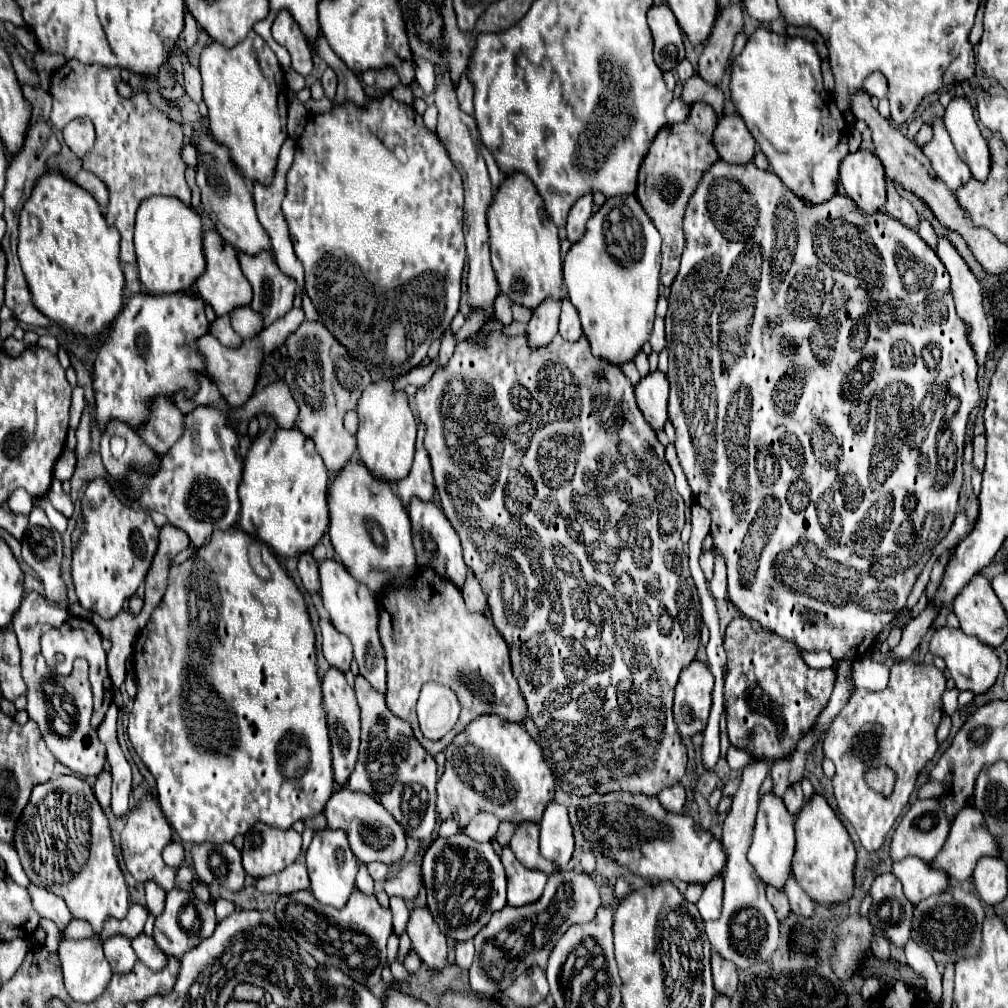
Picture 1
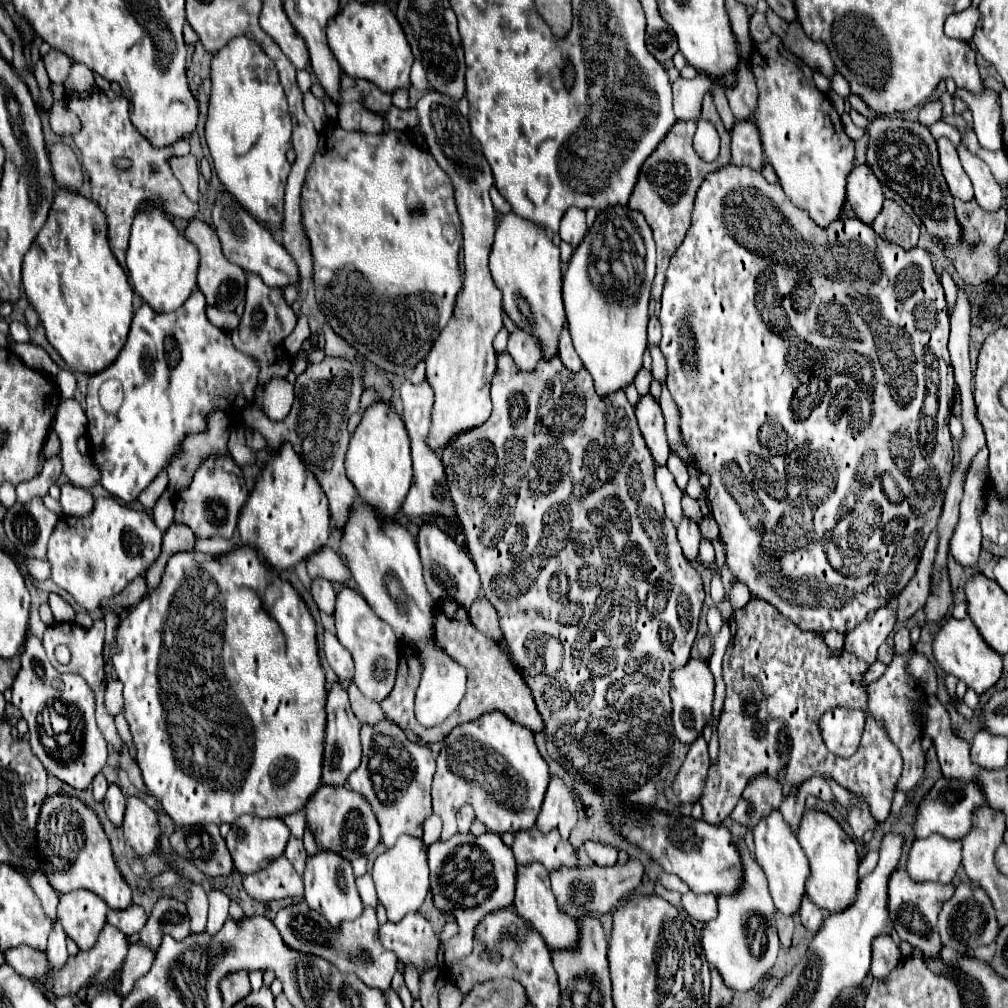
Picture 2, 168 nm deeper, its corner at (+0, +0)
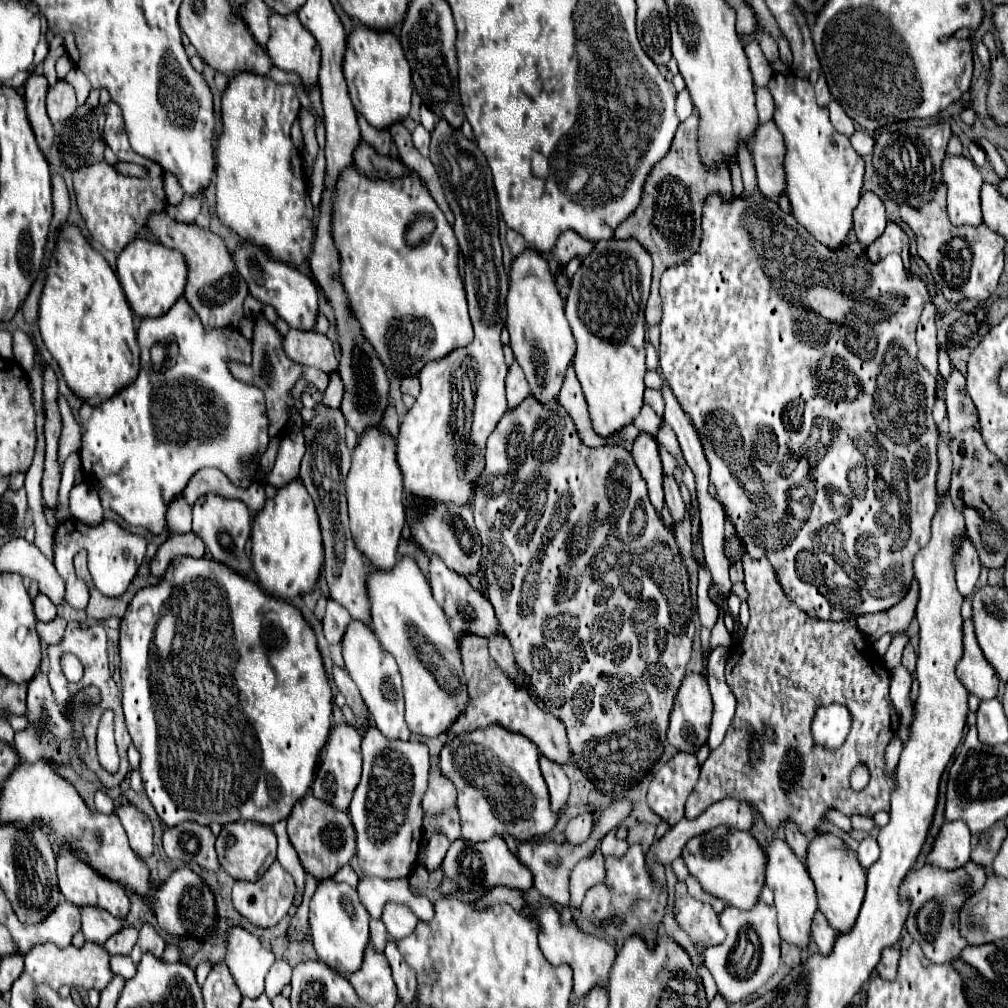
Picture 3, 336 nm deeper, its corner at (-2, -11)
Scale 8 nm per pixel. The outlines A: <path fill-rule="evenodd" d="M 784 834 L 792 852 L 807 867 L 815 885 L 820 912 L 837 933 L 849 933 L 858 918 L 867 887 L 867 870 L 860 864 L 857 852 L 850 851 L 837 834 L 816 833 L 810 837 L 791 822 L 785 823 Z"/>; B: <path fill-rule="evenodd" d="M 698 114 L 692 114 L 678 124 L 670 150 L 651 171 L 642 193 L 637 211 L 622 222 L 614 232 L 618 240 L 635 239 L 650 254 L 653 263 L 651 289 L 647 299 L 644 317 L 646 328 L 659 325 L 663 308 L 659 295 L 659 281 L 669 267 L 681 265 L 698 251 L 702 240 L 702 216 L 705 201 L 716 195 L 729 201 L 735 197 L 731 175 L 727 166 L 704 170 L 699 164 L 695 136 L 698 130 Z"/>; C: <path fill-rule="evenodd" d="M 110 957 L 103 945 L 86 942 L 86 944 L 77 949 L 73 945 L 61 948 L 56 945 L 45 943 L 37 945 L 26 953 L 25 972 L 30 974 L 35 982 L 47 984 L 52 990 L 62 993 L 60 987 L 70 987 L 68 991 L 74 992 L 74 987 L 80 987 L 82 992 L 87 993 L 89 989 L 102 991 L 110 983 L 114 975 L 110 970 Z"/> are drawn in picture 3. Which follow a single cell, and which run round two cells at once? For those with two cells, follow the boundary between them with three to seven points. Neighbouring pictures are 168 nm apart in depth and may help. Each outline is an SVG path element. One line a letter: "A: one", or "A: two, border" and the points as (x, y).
A: two, border (810, 837), (806, 849), (805, 862)
B: one
C: one

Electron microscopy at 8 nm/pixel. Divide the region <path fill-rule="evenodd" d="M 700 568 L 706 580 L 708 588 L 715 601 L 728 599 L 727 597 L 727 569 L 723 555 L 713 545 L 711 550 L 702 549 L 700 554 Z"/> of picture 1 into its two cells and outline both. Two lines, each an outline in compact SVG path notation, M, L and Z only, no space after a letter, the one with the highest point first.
M716 545L711 548L714 555L714 575L712 580L708 581L708 588L715 601L728 599L727 597L727 569L725 568L725 560L723 555L717 549Z
M702 549L699 560L704 577L707 581L712 580L712 575L714 575L714 555L712 555L712 551Z

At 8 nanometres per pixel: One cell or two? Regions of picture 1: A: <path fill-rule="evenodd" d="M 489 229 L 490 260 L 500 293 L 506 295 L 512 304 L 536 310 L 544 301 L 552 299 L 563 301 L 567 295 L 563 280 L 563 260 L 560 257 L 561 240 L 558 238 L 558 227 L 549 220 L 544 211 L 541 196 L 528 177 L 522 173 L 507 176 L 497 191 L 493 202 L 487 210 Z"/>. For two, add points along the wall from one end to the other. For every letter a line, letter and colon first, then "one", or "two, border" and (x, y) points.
A: one

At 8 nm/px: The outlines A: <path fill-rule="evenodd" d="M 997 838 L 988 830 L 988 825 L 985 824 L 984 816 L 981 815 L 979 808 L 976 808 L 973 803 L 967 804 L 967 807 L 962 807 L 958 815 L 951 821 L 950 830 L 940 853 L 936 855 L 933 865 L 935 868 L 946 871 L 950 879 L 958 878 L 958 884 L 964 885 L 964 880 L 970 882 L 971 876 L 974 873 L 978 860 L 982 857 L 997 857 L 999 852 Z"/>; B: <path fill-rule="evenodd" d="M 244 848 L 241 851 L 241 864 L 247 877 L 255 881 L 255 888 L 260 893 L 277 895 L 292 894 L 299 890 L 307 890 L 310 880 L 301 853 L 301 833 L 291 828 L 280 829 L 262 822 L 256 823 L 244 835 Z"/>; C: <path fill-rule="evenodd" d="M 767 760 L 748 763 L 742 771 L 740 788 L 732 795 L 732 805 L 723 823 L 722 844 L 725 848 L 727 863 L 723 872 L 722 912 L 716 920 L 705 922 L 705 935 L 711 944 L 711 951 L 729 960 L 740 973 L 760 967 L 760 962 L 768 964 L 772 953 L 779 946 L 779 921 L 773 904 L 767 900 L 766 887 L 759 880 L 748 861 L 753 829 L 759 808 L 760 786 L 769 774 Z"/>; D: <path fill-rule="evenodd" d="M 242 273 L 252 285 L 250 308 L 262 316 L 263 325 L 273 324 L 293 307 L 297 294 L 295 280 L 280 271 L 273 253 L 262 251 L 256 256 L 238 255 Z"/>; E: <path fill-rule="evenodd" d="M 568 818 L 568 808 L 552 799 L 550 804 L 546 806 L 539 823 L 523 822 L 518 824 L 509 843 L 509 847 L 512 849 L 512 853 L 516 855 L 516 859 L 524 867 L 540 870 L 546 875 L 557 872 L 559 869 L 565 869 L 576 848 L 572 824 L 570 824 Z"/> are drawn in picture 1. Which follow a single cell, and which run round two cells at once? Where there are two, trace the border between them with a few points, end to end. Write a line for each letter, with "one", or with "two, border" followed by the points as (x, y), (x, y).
A: one
B: two, border (302, 855), (279, 871), (257, 877), (254, 880)
C: one
D: one
E: two, border (539, 823), (539, 851), (545, 858), (552, 860), (559, 868)

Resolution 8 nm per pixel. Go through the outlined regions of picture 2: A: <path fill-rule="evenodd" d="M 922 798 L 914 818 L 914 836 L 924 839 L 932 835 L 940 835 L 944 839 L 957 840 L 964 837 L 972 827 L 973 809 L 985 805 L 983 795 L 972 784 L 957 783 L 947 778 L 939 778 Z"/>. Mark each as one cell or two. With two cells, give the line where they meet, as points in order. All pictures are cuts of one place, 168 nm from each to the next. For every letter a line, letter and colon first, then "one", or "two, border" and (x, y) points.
A: one

